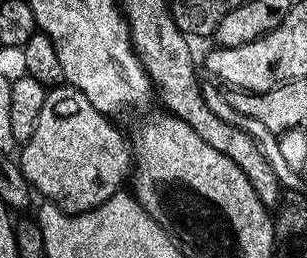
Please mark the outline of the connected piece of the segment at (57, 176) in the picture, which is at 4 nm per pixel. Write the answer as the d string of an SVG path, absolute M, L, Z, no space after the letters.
M61 86L49 91L42 118L38 118L34 134L18 157L28 183L45 196L45 201L69 214L83 214L95 212L125 191L124 183L127 180L129 183L129 168L134 160L134 144L108 120L111 119L99 112L86 94L74 87Z

